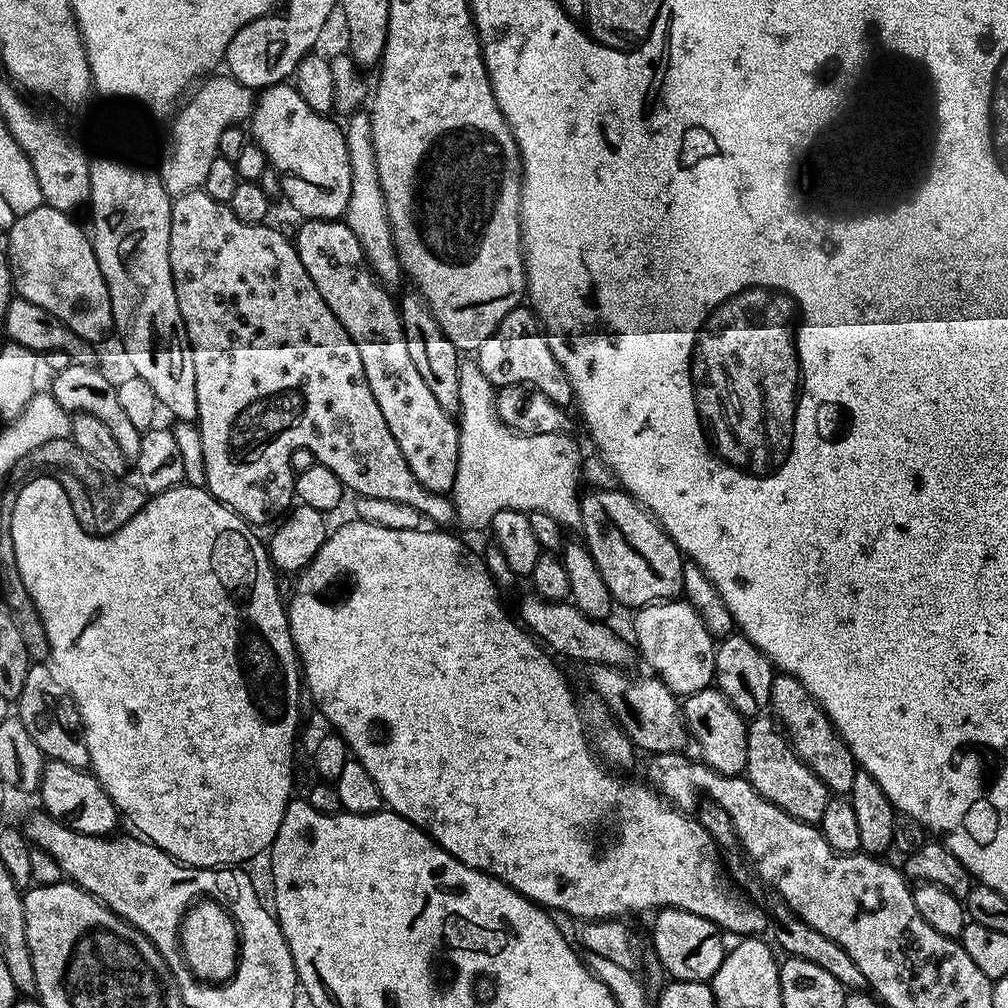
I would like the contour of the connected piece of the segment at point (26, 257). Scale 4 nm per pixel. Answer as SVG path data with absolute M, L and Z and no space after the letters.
M47 206L30 210L30 214L16 217L14 226L6 234L6 240L8 240L6 255L8 269L12 271L12 287L19 299L29 300L34 306L42 306L42 310L50 310L54 318L58 318L81 340L100 342L114 328L110 290L106 286L106 278L102 278L102 270L98 266L98 258L92 249L89 233L85 229L83 232L72 220L75 219L69 213Z

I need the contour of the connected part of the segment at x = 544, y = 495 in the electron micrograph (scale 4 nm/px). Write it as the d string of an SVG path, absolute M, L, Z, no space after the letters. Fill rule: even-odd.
M468 358L461 363L458 374L458 394L460 410L458 427L460 429L460 453L458 454L458 474L450 493L452 504L456 507L456 520L468 528L487 529L498 510L518 510L519 512L541 512L550 514L561 529L580 528L580 496L576 492L576 483L582 480L582 451L571 440L571 435L523 436L508 428L496 413L496 395L494 385L482 374L475 359Z

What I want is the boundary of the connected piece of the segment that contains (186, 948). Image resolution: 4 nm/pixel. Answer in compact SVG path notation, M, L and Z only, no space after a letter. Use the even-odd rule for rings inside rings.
M202 898L191 905L181 921L178 946L192 974L207 983L231 979L239 964L240 938L232 915L219 901Z

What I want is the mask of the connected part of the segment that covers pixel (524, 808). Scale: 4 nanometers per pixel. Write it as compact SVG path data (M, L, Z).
M352 518L337 532L336 529L329 531L322 550L318 550L318 554L314 554L312 561L299 573L300 585L293 590L292 601L289 599L286 604L288 629L296 647L303 687L307 695L308 692L312 695L321 714L336 727L333 729L344 739L349 753L366 766L366 774L374 778L385 805L427 832L440 847L463 864L509 884L515 892L521 892L545 910L557 908L568 916L581 916L580 920L587 922L624 918L627 912L644 912L647 908L681 908L714 922L725 933L737 932L740 938L763 933L760 931L770 924L765 909L760 909L746 893L739 892L724 873L723 866L716 864L717 844L697 817L687 816L687 811L673 806L647 783L631 784L620 777L623 775L606 770L584 732L577 697L574 692L572 696L572 688L563 670L531 632L508 617L502 601L492 600L498 595L498 589L483 559L479 555L474 556L470 549L464 549L463 542L451 536L448 530L424 531L420 528L386 530L386 526L374 526L365 520Z

